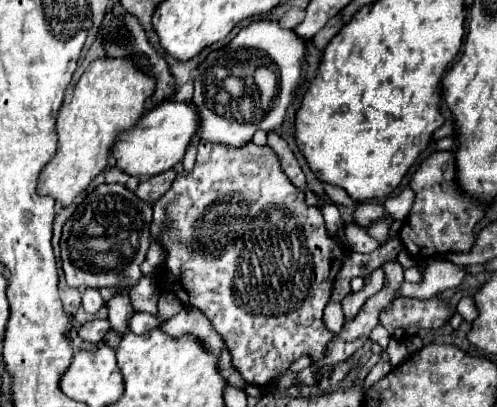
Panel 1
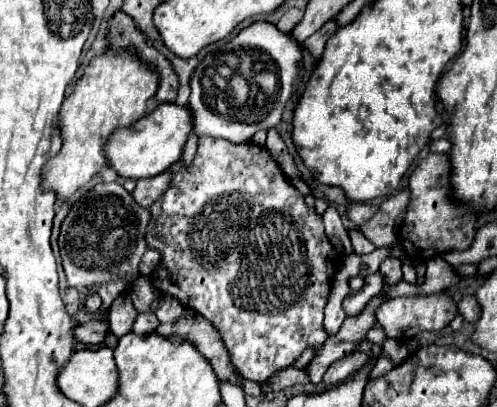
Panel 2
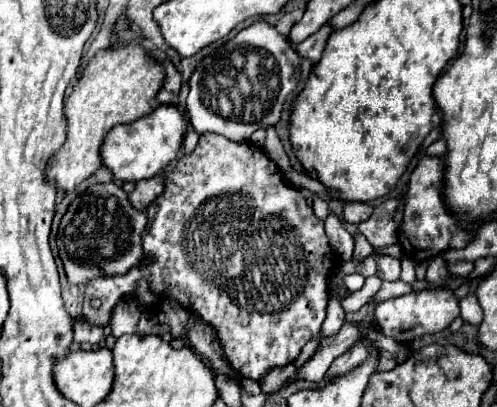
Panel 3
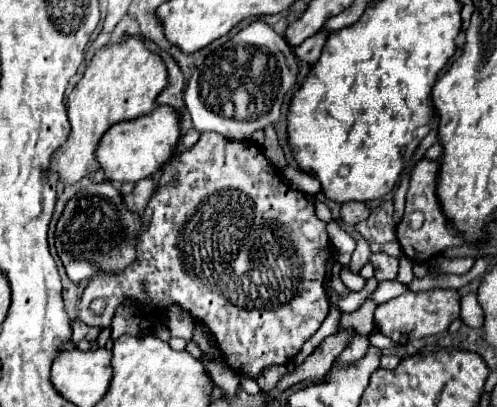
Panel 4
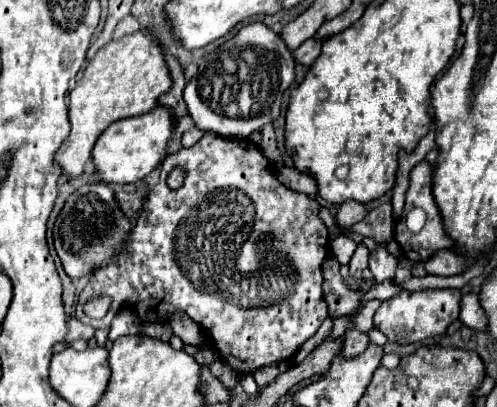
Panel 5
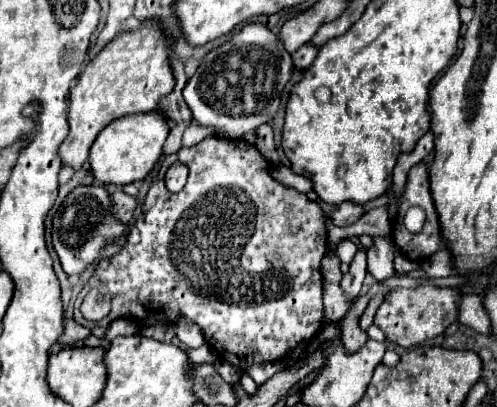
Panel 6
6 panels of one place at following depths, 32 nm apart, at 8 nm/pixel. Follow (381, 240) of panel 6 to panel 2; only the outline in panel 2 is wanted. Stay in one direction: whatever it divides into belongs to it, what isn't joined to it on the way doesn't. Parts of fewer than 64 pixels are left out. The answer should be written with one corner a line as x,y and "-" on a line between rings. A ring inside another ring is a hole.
384,258
384,260
380,262
380,270
378,270
378,272
382,274
384,282
396,284
396,282
402,280
402,270
400,270
400,266
402,266
402,262
400,262
398,258

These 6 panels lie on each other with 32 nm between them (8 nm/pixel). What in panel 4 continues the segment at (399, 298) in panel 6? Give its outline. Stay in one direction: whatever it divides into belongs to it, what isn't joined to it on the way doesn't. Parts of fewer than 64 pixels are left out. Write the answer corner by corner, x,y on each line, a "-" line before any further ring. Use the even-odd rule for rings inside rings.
426,290
426,292
404,292
376,308
374,324
376,328
392,338
396,344
406,344
410,340
420,340
424,336
444,332
452,320
460,316
460,294
458,290

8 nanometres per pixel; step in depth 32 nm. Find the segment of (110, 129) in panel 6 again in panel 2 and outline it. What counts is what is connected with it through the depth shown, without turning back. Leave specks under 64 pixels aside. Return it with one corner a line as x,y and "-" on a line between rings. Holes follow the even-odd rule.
160,104
156,110
140,118
136,124
114,130
114,134
108,138
104,146
106,162
122,178
152,178
156,174
162,174
168,166
180,160
186,138
192,132
192,128
192,114
186,106

